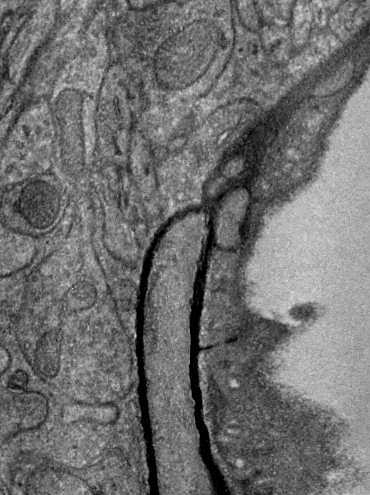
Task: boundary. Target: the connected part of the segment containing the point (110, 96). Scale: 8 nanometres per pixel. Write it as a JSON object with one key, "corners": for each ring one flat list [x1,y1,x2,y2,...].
{"corners":[[120,62,111,63,103,78,95,113,95,125,98,162,114,164,118,169,128,168,134,118,128,100,128,74]]}

